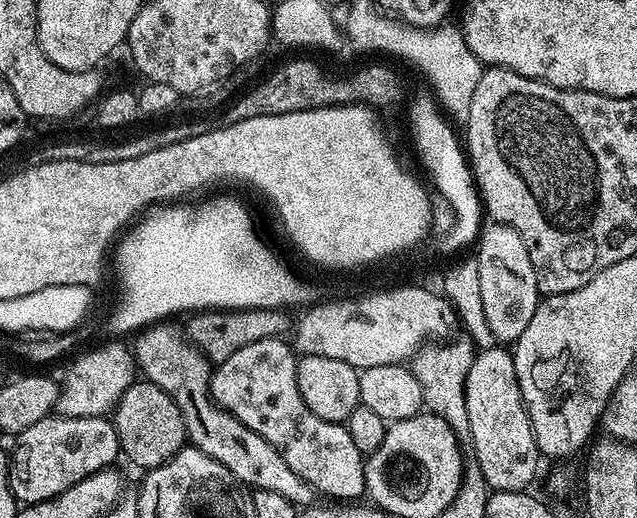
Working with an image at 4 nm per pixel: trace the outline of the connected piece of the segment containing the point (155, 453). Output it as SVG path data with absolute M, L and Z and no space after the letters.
M136 379L121 395L113 410L113 424L122 456L127 456L139 471L161 467L188 444L185 419L181 419L177 403L146 379Z

